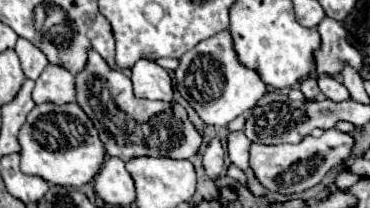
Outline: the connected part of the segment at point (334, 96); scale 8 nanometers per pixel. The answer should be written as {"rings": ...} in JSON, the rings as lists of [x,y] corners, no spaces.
{"rings":[[[318,76],[318,86],[320,86],[320,90],[324,92],[324,96],[330,98],[332,102],[350,100],[350,94],[348,94],[346,86],[344,86],[338,78],[332,78],[332,76]]]}

